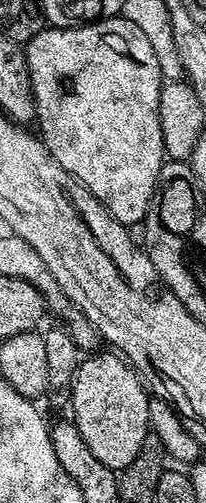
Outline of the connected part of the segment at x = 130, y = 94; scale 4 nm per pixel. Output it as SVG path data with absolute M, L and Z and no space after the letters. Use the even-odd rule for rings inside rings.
M122 16L102 18L98 22L85 22L75 26L58 26L47 29L38 31L28 44L26 43L26 55L32 81L32 95L35 98L35 117L39 119L39 122L41 120L40 126L44 129L42 138L48 151L55 156L58 164L62 164L62 168L66 168L66 172L73 174L125 226L130 227L136 222L144 222L148 217L149 210L152 209L152 199L157 197L160 169L164 167L166 161L162 124L160 123L162 75L158 56L150 44L150 40L144 35L142 28L130 24L130 20L126 20Z

